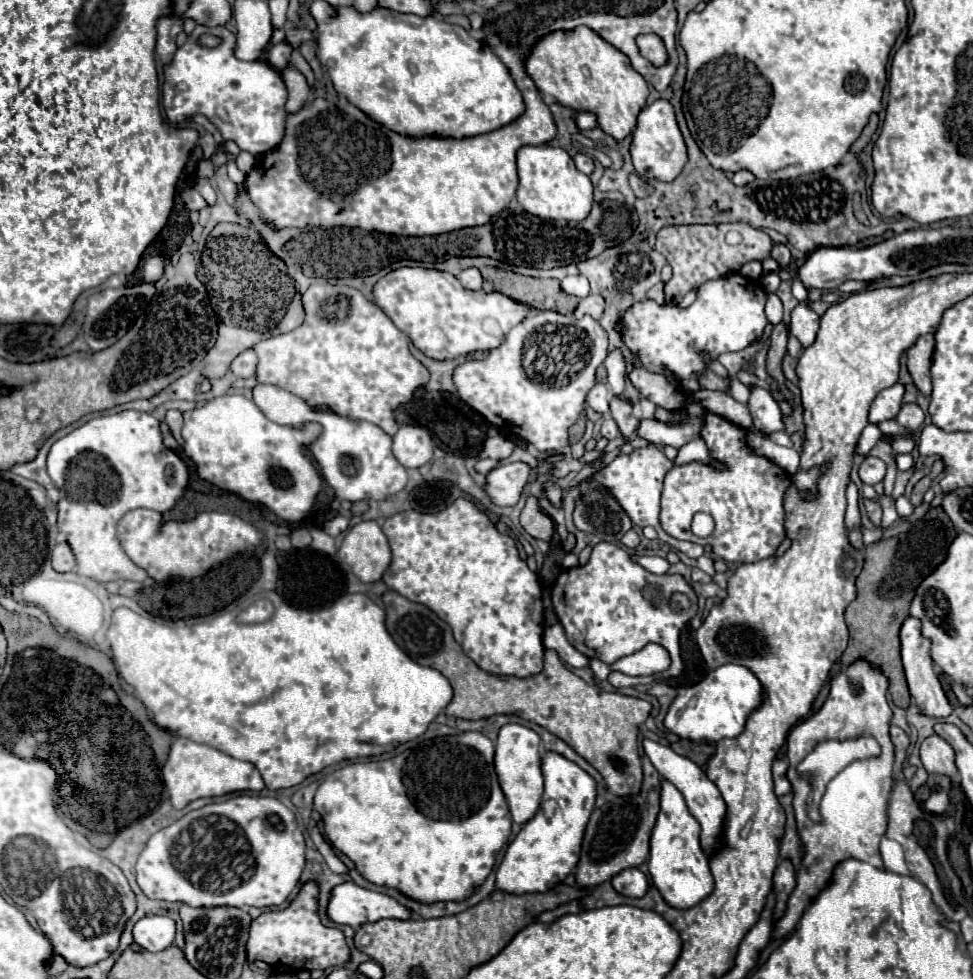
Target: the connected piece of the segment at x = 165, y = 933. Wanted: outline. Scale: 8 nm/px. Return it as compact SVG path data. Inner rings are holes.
M145 916L135 924L133 938L149 952L165 950L175 940L175 922L169 916Z

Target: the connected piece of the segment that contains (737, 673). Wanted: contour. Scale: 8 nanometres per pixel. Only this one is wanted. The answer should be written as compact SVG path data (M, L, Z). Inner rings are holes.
M725 664L709 672L699 684L678 688L667 716L665 728L693 742L719 742L723 738L737 738L745 728L745 722L753 710L757 710L765 700L765 690L757 676L745 666Z

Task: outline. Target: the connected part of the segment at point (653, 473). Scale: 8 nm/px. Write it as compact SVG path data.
M647 446L647 448L637 448L631 456L619 454L607 468L599 470L593 476L593 484L595 486L605 486L611 490L611 494L619 500L619 504L623 506L623 510L629 514L629 518L633 520L633 524L645 528L645 526L653 526L659 534L659 540L671 544L673 548L677 548L679 552L687 554L689 558L699 558L703 556L703 548L699 544L693 542L685 542L685 540L675 540L669 534L665 534L665 530L659 524L659 496L663 490L663 478L665 474L673 468L673 460L669 460L663 450L659 450L657 446Z

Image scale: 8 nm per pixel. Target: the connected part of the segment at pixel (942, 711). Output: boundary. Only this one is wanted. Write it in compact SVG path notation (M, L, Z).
M907 618L903 628L901 628L901 656L903 656L909 692L915 698L915 704L923 716L947 718L953 712L953 708L951 708L951 704L949 704L949 700L947 700L947 696L937 680L937 674L933 670L933 660L929 656L929 648L931 648L931 642L925 636L921 636L921 622L917 618Z

